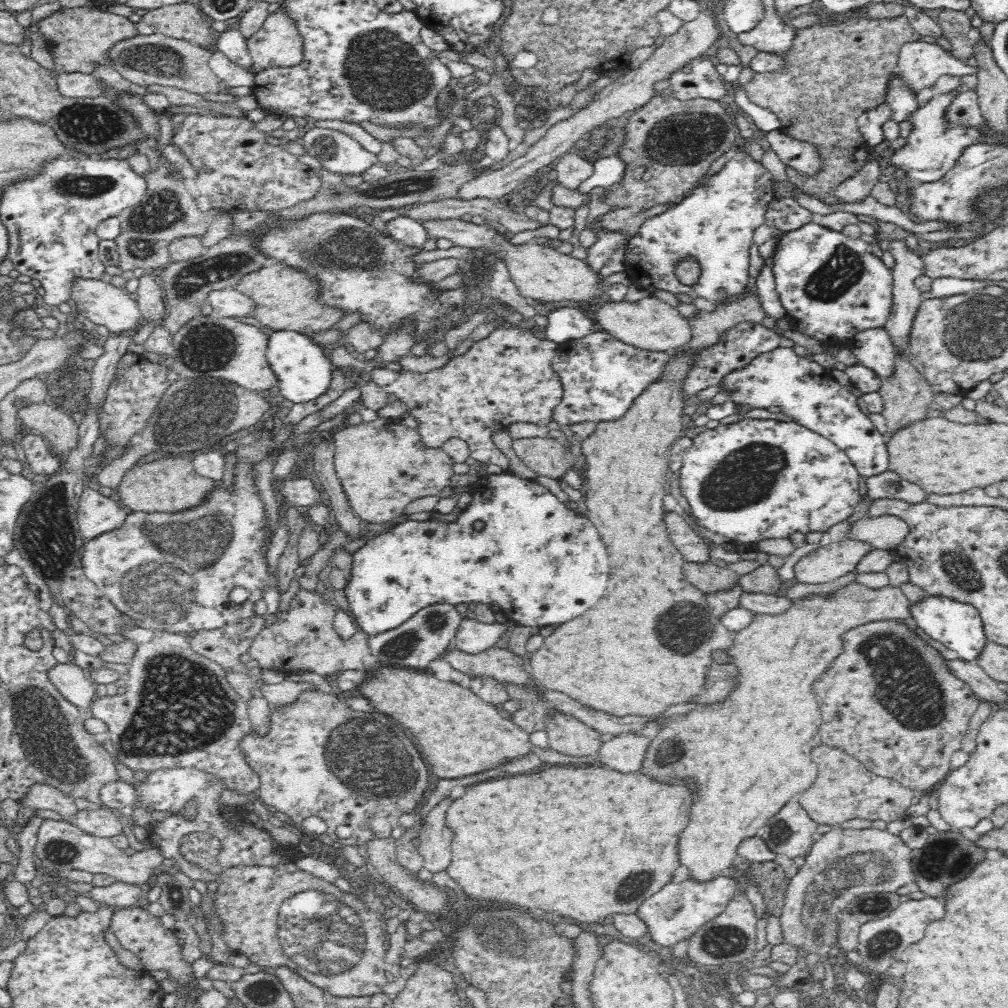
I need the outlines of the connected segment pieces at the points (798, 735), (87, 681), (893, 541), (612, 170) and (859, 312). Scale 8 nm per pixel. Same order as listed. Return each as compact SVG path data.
M856 581L836 590L830 596L811 594L804 598L792 600L794 606L790 610L786 610L784 614L757 614L756 618L752 620L752 624L748 624L744 630L733 633L733 637L736 638L730 648L729 654L734 658L732 664L738 664L742 674L740 674L740 686L736 692L732 692L732 696L718 708L718 710L700 710L700 712L690 712L690 714L680 715L674 717L672 722L668 726L664 726L657 734L656 738L650 742L645 755L644 762L642 763L642 770L648 774L648 778L656 782L664 782L664 784L694 784L694 790L692 790L692 812L690 812L690 826L708 826L708 828L714 828L714 830L704 830L704 828L686 828L678 834L678 858L680 858L680 864L688 868L688 874L690 874L689 880L692 883L698 883L698 885L706 885L712 883L715 878L728 872L730 866L734 866L739 860L738 850L740 842L744 842L746 838L754 838L758 834L758 829L767 825L767 822L771 819L770 816L774 816L776 812L779 812L784 806L784 802L788 802L788 798L792 798L794 794L798 794L800 790L806 790L812 786L812 782L816 780L818 776L818 768L816 764L812 762L810 754L812 754L812 748L820 746L820 738L818 738L818 726L820 726L820 712L818 712L818 706L816 706L816 698L812 694L812 682L816 680L816 676L820 676L828 664L832 662L832 658L836 658L836 654L840 654L840 636L844 631L852 630L858 626L868 624L870 622L878 622L882 620L898 620L898 618L910 618L910 606L911 602L904 595L904 592L900 587L886 585L880 589L872 589L866 585L862 585Z
M72 660L66 664L56 664L48 672L48 678L66 700L81 710L89 709L97 698L96 684L87 672Z
M867 514L851 524L845 539L860 540L870 543L874 549L897 550L910 534L908 523L894 515L881 514L872 516Z
M610 155L599 158L593 163L593 173L580 183L577 188L582 194L588 194L593 188L599 187L602 191L620 184L626 176L626 161L620 155Z
M812 220L796 230L778 234L776 250L769 262L783 306L788 311L791 330L817 341L842 342L854 340L857 335L874 328L885 328L895 302L895 280L893 270L886 268L884 262L874 256L870 243L850 238L842 231L830 230Z

